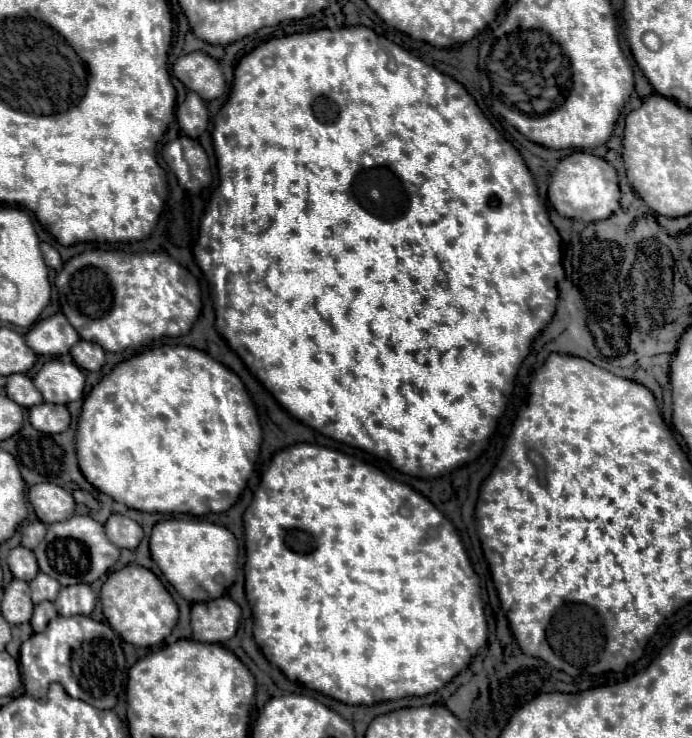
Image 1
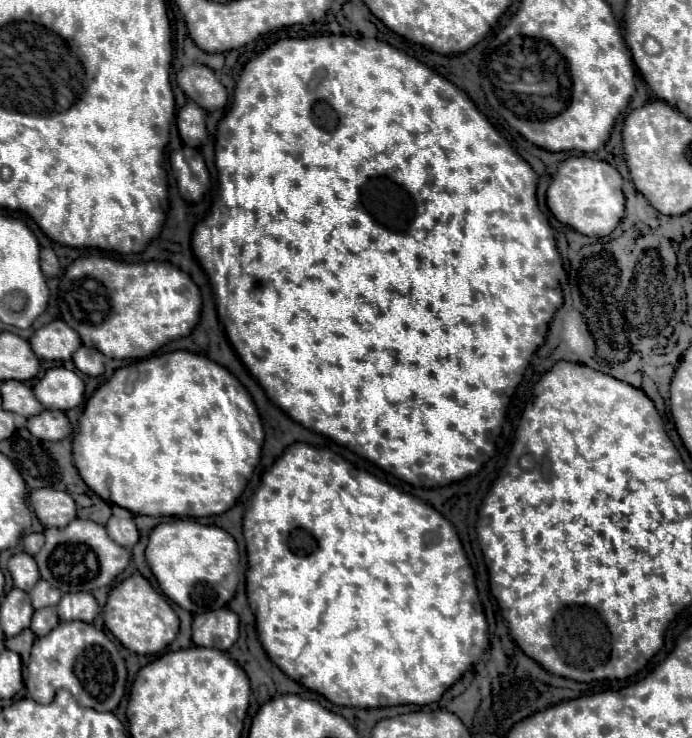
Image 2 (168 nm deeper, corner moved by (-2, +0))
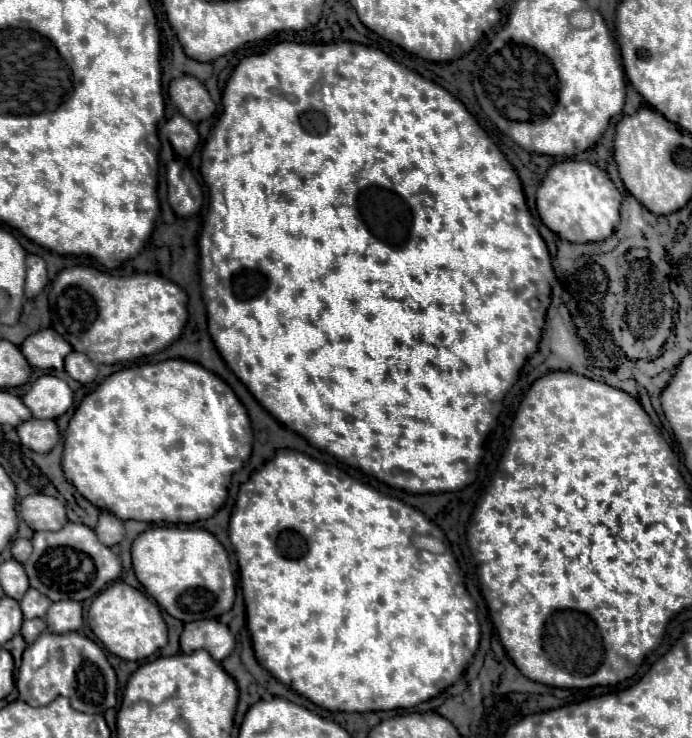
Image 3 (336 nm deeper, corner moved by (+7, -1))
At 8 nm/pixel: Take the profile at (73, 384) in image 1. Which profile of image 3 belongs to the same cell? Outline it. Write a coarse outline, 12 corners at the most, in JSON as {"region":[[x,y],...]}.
{"region":[[44,374],[22,396],[34,418],[58,418],[72,390]]}

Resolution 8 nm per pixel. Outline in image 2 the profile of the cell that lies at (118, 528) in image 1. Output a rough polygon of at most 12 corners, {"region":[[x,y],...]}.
{"region":[[111,517],[105,525],[109,537],[123,547],[139,541],[133,519]]}

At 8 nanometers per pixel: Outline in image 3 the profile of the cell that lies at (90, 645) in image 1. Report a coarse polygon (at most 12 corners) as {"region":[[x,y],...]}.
{"region":[[44,632],[22,654],[30,706],[116,706],[116,672],[82,632]]}

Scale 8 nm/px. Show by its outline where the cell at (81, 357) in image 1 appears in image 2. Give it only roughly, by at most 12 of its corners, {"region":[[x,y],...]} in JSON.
{"region":[[79,347],[75,367],[91,377],[103,373],[103,355],[93,347]]}

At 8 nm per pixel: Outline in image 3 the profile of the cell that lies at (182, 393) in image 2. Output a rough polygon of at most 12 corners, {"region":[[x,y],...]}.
{"region":[[180,358],[110,374],[62,468],[122,520],[214,516],[246,408]]}

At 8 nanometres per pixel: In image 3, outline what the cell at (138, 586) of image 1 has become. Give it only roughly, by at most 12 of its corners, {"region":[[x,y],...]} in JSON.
{"region":[[122,580],[94,598],[88,624],[122,660],[168,642],[158,604]]}

